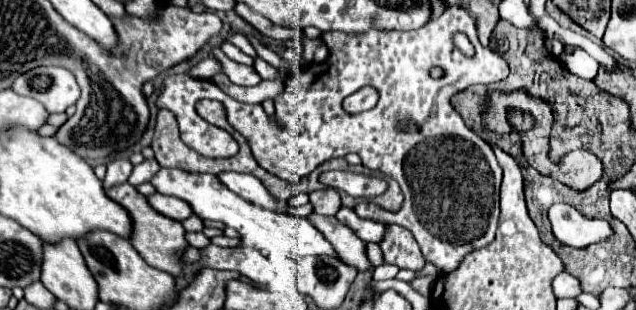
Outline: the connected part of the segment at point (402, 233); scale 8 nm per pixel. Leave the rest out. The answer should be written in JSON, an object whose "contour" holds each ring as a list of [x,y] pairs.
{"contour":[[[386,224],[384,238],[378,242],[378,246],[382,248],[384,262],[388,264],[396,264],[408,270],[420,270],[424,266],[424,256],[412,232],[398,224]]]}

